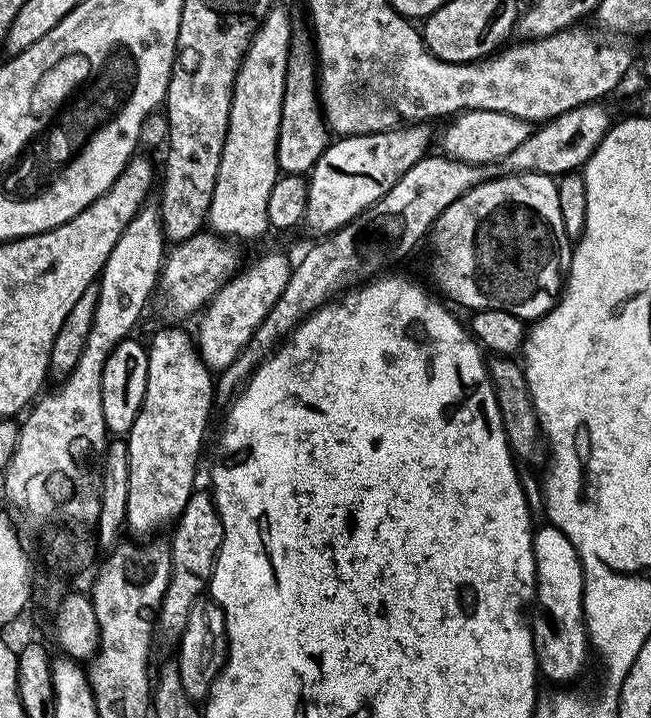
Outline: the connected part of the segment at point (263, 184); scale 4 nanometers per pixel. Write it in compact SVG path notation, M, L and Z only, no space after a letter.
M273 6L268 12L268 17L260 23L260 27L252 35L240 68L236 72L232 86L226 142L222 146L218 178L214 182L214 198L210 202L206 221L207 227L221 238L231 238L233 241L256 240L264 231L269 231L266 206L270 202L270 190L274 190L278 179L276 147L278 146L279 120L282 118L282 100L286 90L288 45L292 43L293 35L294 27L292 28L288 22L287 14L280 9L280 6Z

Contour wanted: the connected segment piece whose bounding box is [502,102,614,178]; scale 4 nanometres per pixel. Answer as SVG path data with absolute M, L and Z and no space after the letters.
M603 103L583 104L574 110L570 110L561 116L555 116L553 120L545 121L537 127L503 161L503 167L509 173L513 172L537 172L553 178L559 178L568 172L583 169L584 164L594 154L594 150L602 142L602 138L612 127L613 117L608 117Z

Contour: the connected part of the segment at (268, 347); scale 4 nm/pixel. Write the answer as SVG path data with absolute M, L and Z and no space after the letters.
M443 154L424 155L375 205L336 232L317 239L317 244L300 261L295 261L286 290L282 290L282 298L274 302L270 314L266 314L263 322L256 327L250 342L240 351L238 358L234 358L231 366L219 373L214 384L215 395L235 397L252 371L264 363L264 359L272 355L281 341L310 313L339 297L345 290L383 273L384 264L402 259L423 236L425 239L431 233L432 223L442 210L446 210L446 206L450 206L450 202L462 198L462 194L469 192L474 185L493 179L493 176L491 164L467 164Z

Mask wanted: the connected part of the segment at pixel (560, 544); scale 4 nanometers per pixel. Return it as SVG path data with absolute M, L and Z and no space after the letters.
M551 526L537 527L532 534L532 545L534 546L534 562L536 563L536 598L534 601L534 611L530 616L532 625L532 645L534 646L534 654L536 655L536 667L539 675L544 676L548 680L557 680L557 685L568 686L571 680L576 680L584 672L584 667L588 664L588 652L590 656L590 645L588 643L588 630L584 627L584 571L580 565L580 555L574 550L574 546L570 542L570 538L566 538L566 534L562 534L562 530Z

